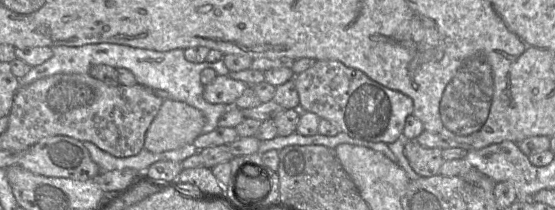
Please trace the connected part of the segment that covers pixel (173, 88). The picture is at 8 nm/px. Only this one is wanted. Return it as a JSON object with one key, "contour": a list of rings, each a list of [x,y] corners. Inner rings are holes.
{"contour":[[[112,43],[87,44],[78,47],[56,46],[51,48],[53,49],[53,56],[41,65],[31,67],[31,70],[19,79],[20,87],[59,73],[89,74],[91,68],[95,65],[109,65],[116,69],[128,69],[136,77],[137,83],[153,91],[166,91],[171,99],[184,102],[202,111],[206,117],[202,133],[209,133],[215,130],[218,127],[219,119],[230,107],[226,104],[207,102],[203,97],[204,85],[200,79],[201,72],[205,68],[213,68],[218,75],[229,75],[230,70],[223,60],[213,63],[207,60],[202,63],[192,63],[186,60],[183,49],[155,51]]]}

